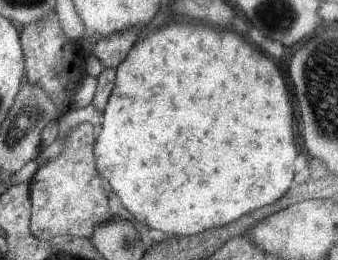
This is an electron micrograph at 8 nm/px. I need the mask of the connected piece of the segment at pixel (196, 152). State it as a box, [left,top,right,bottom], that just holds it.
[92,22,297,237]

